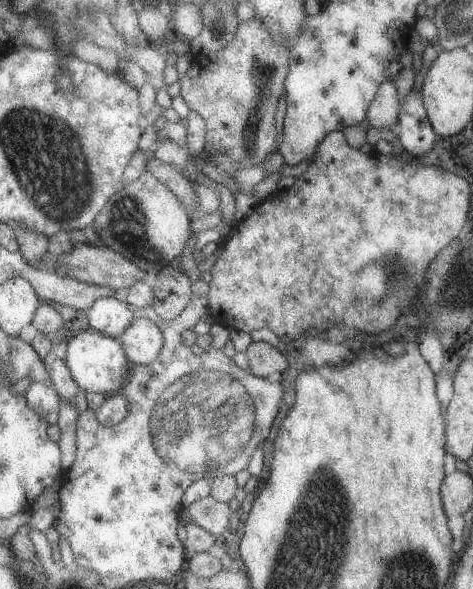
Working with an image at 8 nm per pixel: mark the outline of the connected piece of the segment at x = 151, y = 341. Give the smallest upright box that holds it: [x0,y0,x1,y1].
[116,318,164,366]

